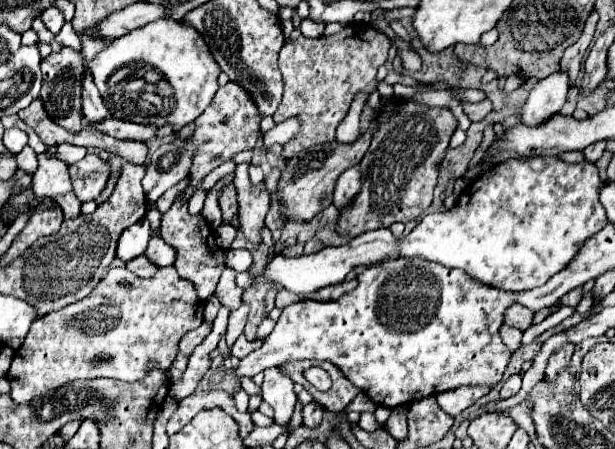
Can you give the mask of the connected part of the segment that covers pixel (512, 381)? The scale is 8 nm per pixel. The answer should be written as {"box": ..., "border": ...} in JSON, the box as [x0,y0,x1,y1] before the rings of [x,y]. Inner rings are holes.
{"box":[501,373,521,399],"border":[[[515,373],[515,375],[511,375],[511,377],[503,383],[503,387],[501,387],[501,399],[507,399],[507,397],[515,395],[519,389],[521,389],[521,375]]]}

